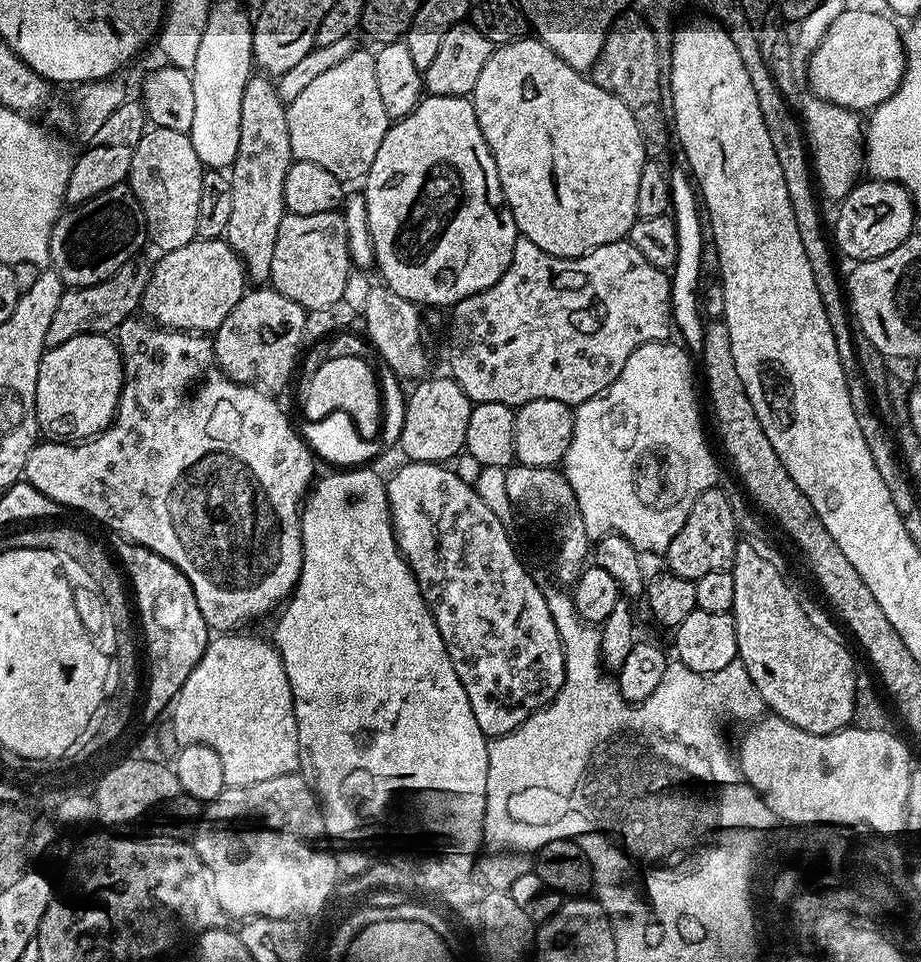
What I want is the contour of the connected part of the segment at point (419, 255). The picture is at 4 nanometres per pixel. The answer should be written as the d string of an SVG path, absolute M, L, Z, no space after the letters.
M425 95L420 104L410 114L406 114L401 120L389 123L386 138L382 138L382 146L378 146L378 155L374 157L374 166L370 166L367 176L362 181L362 195L366 202L366 218L370 226L370 238L376 255L375 267L380 268L380 276L383 283L394 294L406 298L412 304L425 306L424 304L445 304L451 306L459 300L465 300L467 296L478 294L506 274L510 266L510 258L514 254L514 246L518 239L516 223L508 209L508 203L504 201L502 186L498 182L498 170L492 157L492 152L486 146L486 138L482 138L482 130L478 126L476 111L471 99L467 96L429 96Z

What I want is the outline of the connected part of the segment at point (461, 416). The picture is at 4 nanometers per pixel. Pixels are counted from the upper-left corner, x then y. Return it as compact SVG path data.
M447 375L424 378L415 385L404 408L404 421L400 424L400 448L409 461L427 464L452 462L456 455L464 452L466 426L470 422L472 400L458 386L458 382Z

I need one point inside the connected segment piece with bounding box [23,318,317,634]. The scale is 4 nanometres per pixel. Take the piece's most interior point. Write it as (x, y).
(215, 485)

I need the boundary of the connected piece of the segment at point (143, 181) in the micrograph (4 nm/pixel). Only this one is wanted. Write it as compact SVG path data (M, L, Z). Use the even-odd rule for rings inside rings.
M152 126L138 142L138 150L134 150L134 162L128 171L127 183L144 211L148 239L153 245L156 243L160 247L161 253L178 250L178 246L186 246L190 241L197 239L198 198L202 195L202 178L205 171L198 154L194 154L192 139L187 132Z

